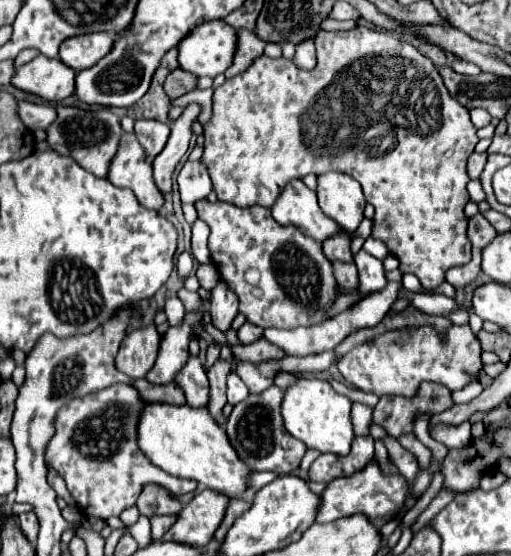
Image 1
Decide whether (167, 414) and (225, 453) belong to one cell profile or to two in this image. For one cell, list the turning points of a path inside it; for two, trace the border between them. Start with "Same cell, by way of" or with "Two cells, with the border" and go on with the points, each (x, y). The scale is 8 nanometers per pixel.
Same cell, by way of (195, 433)

